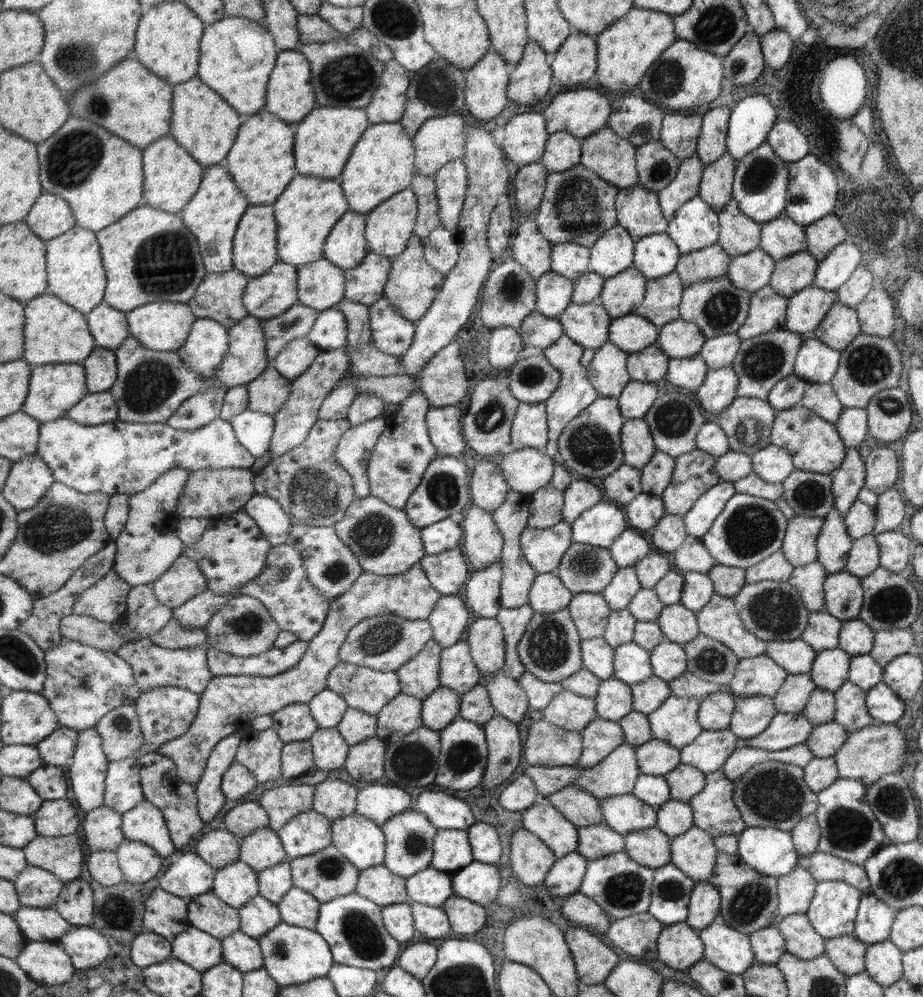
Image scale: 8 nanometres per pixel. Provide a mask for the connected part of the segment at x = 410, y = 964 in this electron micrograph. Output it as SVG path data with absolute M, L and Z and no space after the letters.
M425 942L409 945L398 958L398 966L407 970L415 979L423 981L437 964L437 946Z

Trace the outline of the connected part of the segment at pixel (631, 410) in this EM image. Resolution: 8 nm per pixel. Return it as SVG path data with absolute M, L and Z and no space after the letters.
M631 380L618 398L622 415L628 419L643 419L659 398L655 384Z

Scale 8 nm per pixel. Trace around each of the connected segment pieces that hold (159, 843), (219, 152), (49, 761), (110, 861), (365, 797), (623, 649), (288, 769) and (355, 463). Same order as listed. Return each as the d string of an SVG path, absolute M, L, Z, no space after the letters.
M147 799L122 813L122 817L127 839L151 845L162 858L177 850L163 811Z
M198 77L174 86L174 115L170 134L204 167L209 164L225 163L239 128L245 118L233 105L230 105L214 88L204 84Z
M60 726L51 736L36 745L45 764L59 767L69 764L78 746L79 733L74 728Z
M109 850L92 851L86 867L97 882L113 886L124 880L124 872L119 864L118 852Z
M376 783L359 790L356 812L382 827L393 816L409 809L411 801L413 799L405 788L390 783Z
M635 641L616 648L615 674L627 684L641 684L654 675L651 651L639 646Z
M310 739L285 742L282 754L282 778L287 780L312 773L316 768Z
M382 415L360 425L352 425L335 449L334 458L354 477L357 498L371 496L368 466L372 452L387 428L386 417Z

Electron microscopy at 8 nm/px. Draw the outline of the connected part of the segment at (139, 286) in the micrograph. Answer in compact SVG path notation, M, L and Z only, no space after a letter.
M144 203L118 223L98 232L108 277L105 303L128 313L159 300L188 304L194 298L209 272L197 237L185 226L182 215L177 214Z

